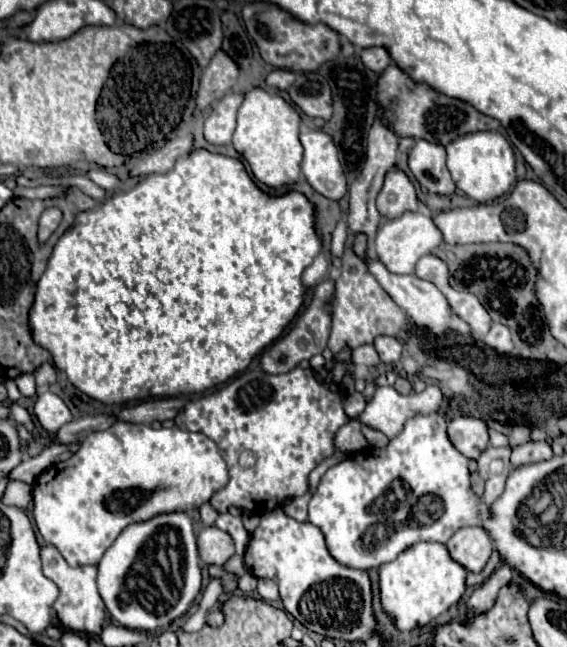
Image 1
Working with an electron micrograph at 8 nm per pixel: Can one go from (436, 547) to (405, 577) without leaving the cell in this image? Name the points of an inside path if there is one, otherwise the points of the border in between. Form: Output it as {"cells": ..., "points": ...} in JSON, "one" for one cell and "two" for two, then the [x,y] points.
{"cells":"one","points":[[418,579]]}

